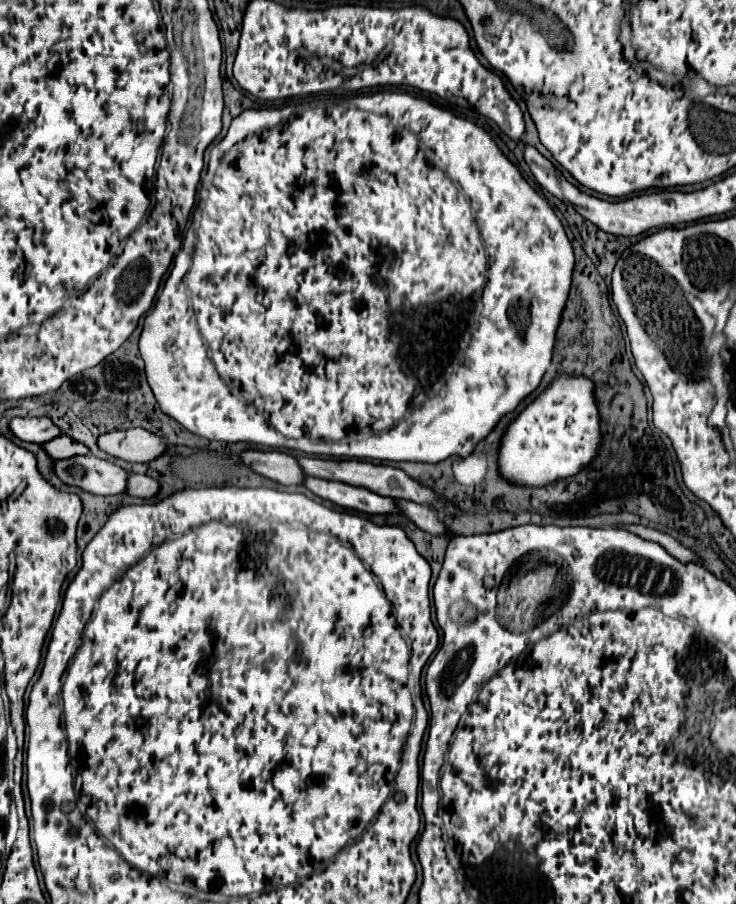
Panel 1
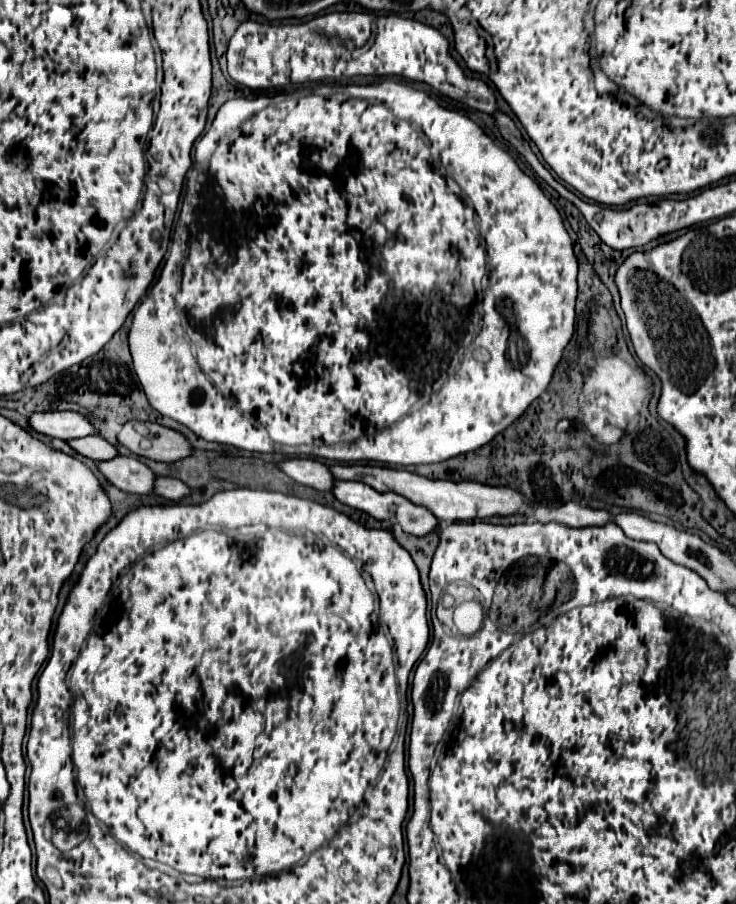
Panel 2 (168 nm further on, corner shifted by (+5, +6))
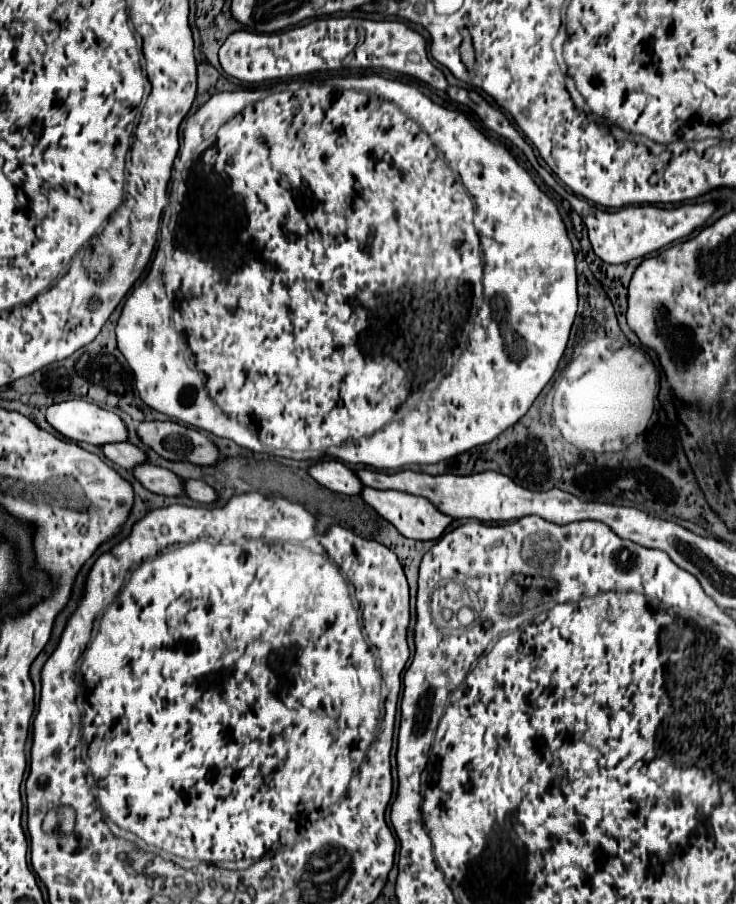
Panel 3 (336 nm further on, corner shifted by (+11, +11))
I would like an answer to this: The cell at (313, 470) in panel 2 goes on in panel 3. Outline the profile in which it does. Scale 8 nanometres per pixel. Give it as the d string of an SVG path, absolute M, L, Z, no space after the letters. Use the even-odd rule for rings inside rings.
M323 461L323 463L317 463L309 469L309 475L325 485L329 491L335 491L335 493L343 493L343 495L359 495L363 491L363 483L361 479L357 477L357 473L347 467L345 463L341 461Z

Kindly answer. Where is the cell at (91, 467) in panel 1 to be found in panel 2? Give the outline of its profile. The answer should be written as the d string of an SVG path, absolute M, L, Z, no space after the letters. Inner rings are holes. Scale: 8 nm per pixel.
M119 456L119 458L111 458L109 462L95 462L95 464L97 470L107 478L107 482L111 482L123 492L131 492L131 494L153 492L155 474L147 466L143 466L143 462L139 462L137 458Z

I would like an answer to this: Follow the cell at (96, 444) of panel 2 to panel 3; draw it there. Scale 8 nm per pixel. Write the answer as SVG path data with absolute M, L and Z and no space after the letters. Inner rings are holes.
M113 443L113 445L103 445L103 453L117 465L125 469L135 469L141 463L147 463L147 455L131 445L131 443Z

